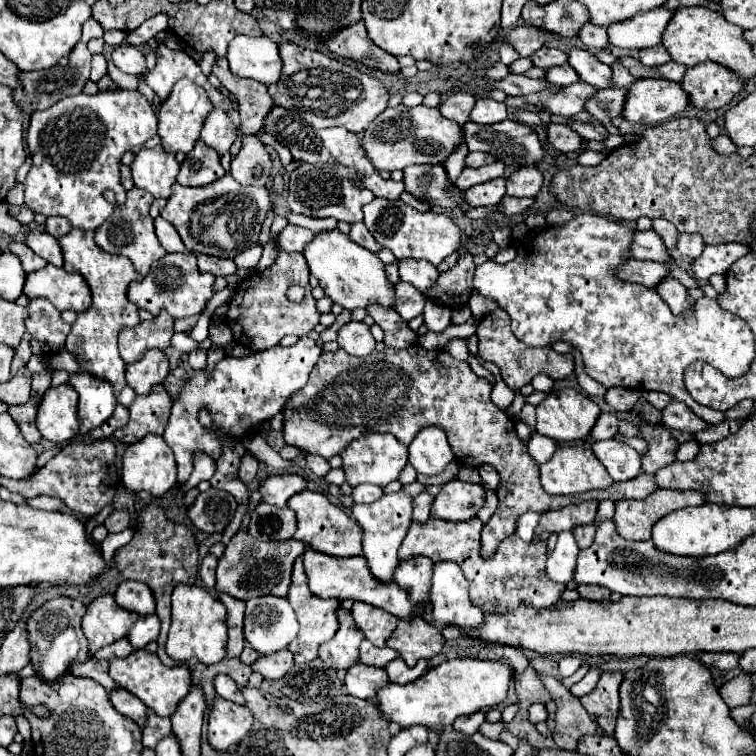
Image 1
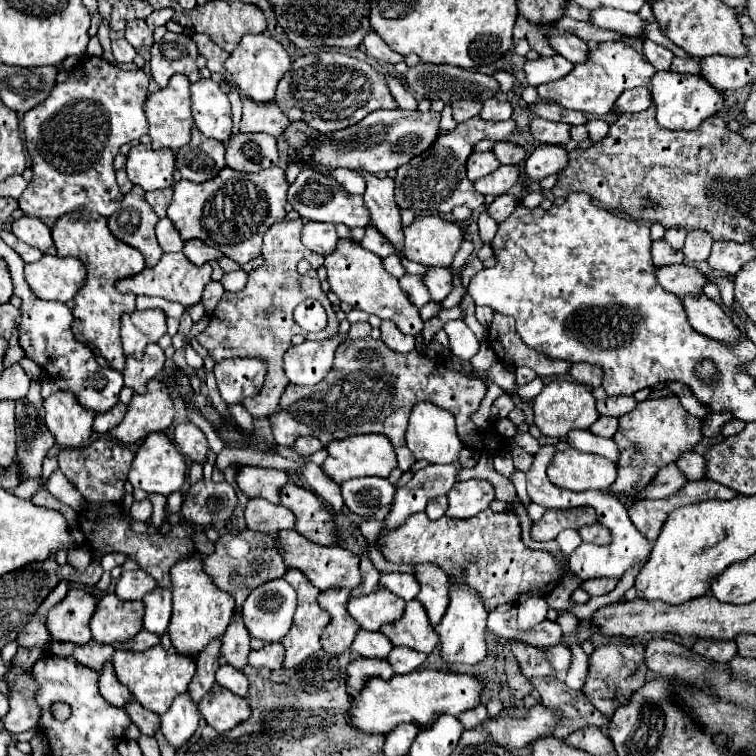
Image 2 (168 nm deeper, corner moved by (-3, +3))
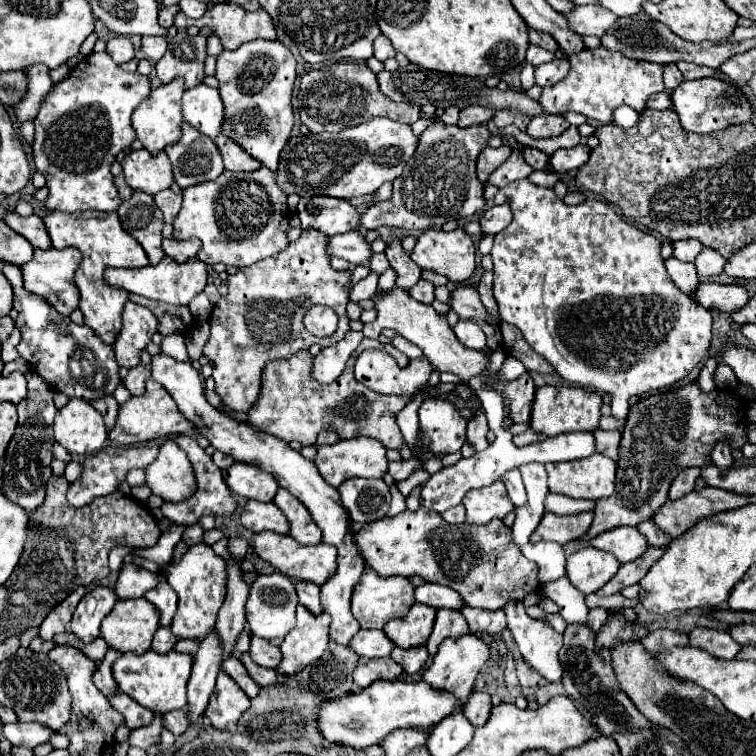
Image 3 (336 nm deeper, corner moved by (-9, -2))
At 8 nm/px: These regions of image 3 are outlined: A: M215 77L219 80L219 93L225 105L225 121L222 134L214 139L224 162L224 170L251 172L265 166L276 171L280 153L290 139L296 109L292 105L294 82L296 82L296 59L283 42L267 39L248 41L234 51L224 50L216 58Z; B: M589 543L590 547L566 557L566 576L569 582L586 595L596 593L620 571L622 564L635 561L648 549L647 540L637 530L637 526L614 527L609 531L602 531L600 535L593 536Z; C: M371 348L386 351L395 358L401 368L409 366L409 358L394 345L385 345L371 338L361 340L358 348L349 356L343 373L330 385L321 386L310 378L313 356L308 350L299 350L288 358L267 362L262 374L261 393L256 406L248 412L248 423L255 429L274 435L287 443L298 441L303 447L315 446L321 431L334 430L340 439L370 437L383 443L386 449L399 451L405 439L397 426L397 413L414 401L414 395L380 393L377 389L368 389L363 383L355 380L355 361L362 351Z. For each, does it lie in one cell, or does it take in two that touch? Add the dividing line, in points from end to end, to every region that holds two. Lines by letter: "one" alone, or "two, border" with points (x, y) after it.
A: two, border (222, 134), (224, 133), (232, 138), (262, 165)
B: two, border (590, 546), (611, 552), (621, 564)
C: one

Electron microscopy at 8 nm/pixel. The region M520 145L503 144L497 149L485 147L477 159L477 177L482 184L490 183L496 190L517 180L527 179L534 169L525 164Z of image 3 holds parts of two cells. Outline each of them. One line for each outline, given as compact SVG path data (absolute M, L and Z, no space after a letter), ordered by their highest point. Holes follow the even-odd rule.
M504 143L497 149L487 146L483 151L481 151L476 162L476 174L482 184L487 183L491 173L496 171L502 163L507 161L511 155L512 148L513 145L511 145L511 143Z
M520 145L513 146L511 155L507 161L491 173L488 180L490 186L496 187L496 190L499 190L514 181L527 179L533 173L534 169L525 164L522 159L520 148Z

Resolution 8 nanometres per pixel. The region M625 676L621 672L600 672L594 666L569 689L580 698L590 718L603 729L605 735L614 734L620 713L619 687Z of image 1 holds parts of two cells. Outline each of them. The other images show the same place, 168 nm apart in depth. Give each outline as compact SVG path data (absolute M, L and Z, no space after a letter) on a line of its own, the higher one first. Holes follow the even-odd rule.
M594 666L586 675L584 675L584 677L582 677L582 679L580 679L580 681L578 681L578 683L572 685L572 688L570 688L569 691L571 691L574 696L583 698L596 688L596 684L600 677L601 672Z
M601 672L596 688L585 697L580 698L590 718L603 729L605 735L613 736L614 734L620 713L619 687L625 676L621 672Z

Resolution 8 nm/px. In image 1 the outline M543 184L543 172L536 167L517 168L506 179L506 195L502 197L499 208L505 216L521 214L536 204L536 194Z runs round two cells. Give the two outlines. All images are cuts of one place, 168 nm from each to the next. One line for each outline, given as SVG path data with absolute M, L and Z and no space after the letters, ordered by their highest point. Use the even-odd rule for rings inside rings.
M536 167L517 168L515 172L506 179L506 195L528 198L534 197L543 184L543 172Z
M504 195L499 203L499 208L502 214L505 216L512 216L521 214L530 207L535 206L536 197L520 198L509 195Z

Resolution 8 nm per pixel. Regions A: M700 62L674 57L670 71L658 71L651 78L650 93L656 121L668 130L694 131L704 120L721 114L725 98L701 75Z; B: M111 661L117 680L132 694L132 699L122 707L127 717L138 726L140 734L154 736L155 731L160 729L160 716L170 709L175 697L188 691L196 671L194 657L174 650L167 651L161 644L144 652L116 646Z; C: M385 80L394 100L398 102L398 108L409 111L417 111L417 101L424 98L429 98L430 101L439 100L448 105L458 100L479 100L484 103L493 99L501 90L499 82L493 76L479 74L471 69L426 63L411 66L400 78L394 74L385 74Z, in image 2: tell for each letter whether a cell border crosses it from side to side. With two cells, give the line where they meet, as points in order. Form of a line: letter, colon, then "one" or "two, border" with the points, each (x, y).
A: two, border (670, 71), (685, 73), (699, 75)
B: two, border (132, 699), (135, 699), (146, 709), (154, 711), (159, 717)
C: two, border (400, 77), (407, 89), (416, 101)

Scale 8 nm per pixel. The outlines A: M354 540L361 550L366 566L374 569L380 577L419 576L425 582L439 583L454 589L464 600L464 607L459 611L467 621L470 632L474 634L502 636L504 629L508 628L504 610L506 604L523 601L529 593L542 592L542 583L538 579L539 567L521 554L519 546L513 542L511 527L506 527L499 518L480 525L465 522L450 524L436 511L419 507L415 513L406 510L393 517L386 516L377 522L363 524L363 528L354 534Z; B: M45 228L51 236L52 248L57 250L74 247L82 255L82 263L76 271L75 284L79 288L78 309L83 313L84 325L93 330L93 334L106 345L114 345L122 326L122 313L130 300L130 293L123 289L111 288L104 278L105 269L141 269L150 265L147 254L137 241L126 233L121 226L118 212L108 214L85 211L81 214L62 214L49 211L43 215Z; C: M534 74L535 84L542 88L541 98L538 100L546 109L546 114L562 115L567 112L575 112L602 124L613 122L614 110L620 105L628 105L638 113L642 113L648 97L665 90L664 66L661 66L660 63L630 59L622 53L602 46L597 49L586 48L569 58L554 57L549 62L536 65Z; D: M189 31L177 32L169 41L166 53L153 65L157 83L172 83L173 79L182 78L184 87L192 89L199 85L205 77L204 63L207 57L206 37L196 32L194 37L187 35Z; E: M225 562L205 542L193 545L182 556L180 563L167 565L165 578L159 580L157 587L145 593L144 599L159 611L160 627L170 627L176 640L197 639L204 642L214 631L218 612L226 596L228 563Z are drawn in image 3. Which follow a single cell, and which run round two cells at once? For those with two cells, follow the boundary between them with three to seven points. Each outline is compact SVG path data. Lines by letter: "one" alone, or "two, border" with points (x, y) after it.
A: two, border (464, 604), (489, 610), (495, 610), (499, 607), (503, 608)
B: one
C: two, border (568, 58), (569, 70), (564, 77), (559, 82), (542, 88)
D: one
E: two, border (165, 578), (177, 596), (177, 606), (170, 626)

